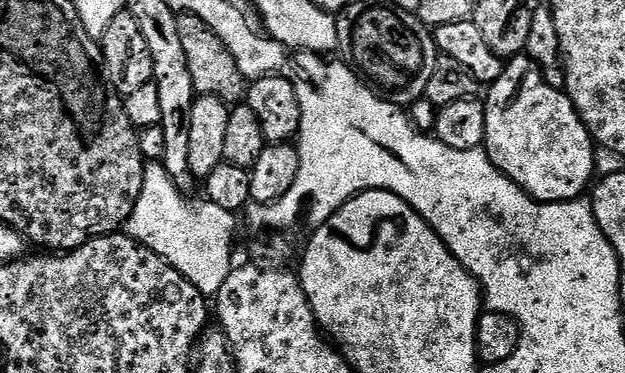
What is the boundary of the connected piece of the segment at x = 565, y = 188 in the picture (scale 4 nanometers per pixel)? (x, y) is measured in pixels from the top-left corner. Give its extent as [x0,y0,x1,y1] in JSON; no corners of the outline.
[484,53,596,203]

